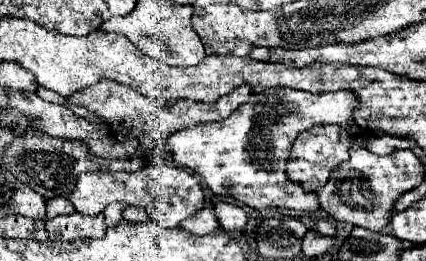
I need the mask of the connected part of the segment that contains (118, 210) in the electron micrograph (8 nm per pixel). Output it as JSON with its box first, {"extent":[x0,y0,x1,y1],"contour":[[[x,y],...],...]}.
{"extent":[103,202,127,226],"contour":[[[123,202],[109,204],[109,206],[103,210],[103,214],[105,214],[105,224],[107,224],[107,226],[119,224],[119,220],[123,218],[123,210],[125,210],[125,208],[127,208],[127,204],[123,204]]]}

